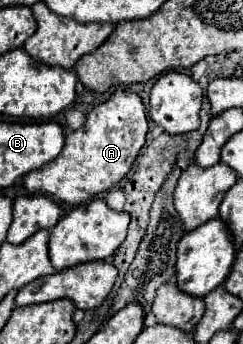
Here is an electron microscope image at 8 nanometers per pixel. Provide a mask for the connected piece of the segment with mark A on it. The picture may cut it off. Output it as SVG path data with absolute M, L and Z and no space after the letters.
M116 89L108 101L96 105L86 123L66 135L60 155L44 167L24 175L24 187L32 193L48 193L68 205L80 205L116 185L132 167L138 151L146 143L148 119L142 99L128 89Z

